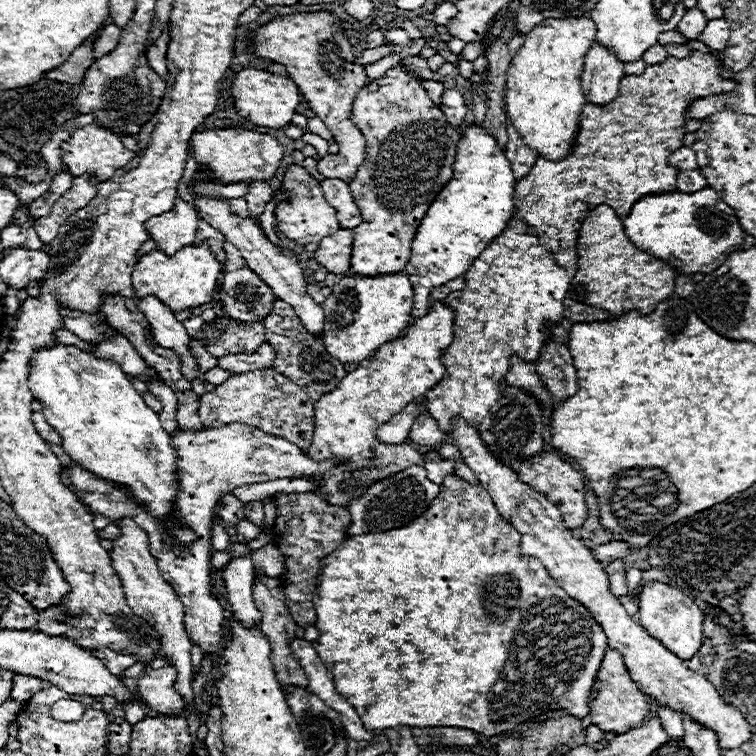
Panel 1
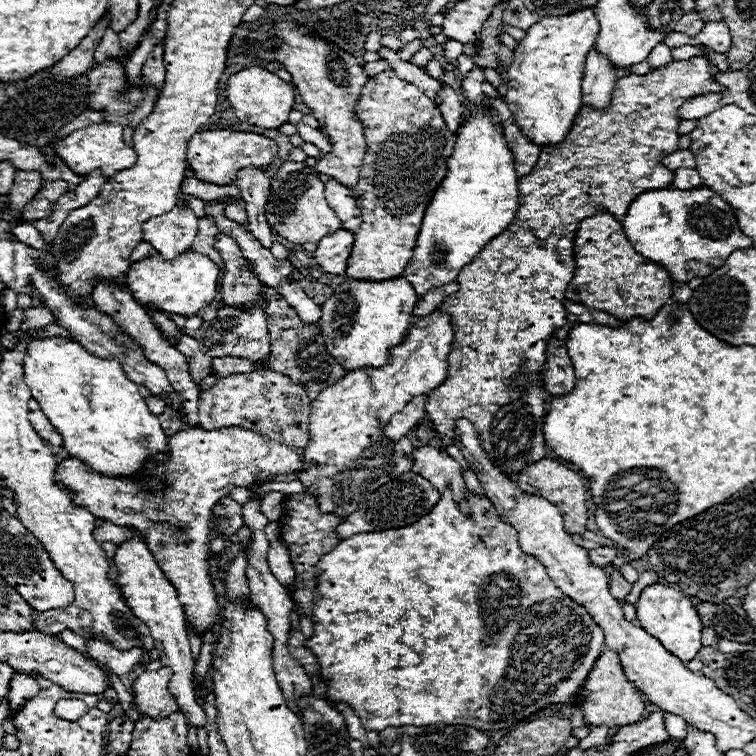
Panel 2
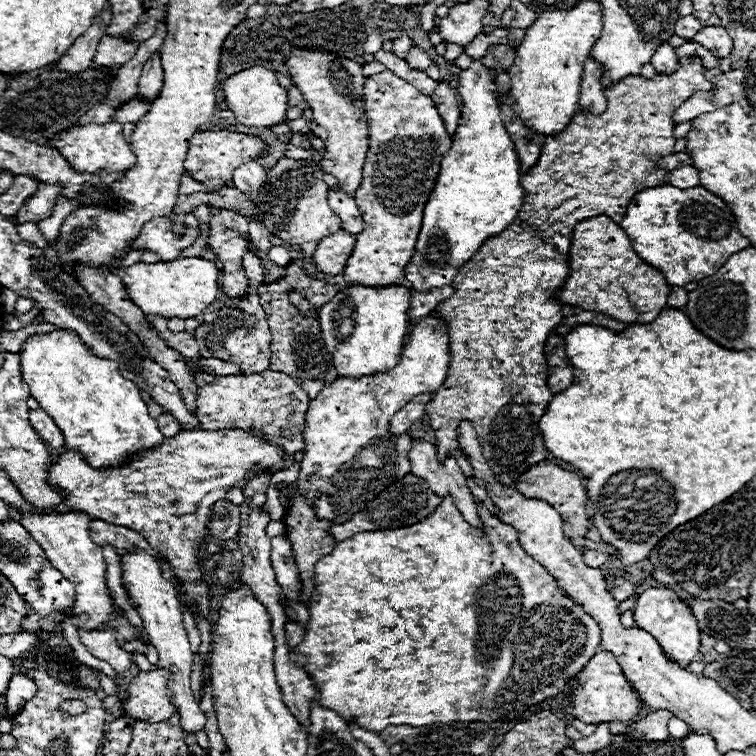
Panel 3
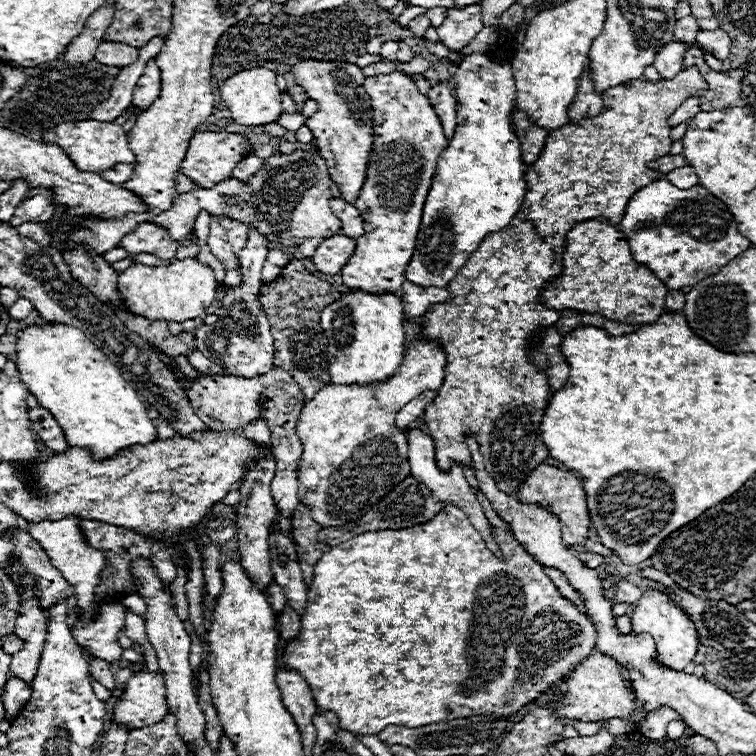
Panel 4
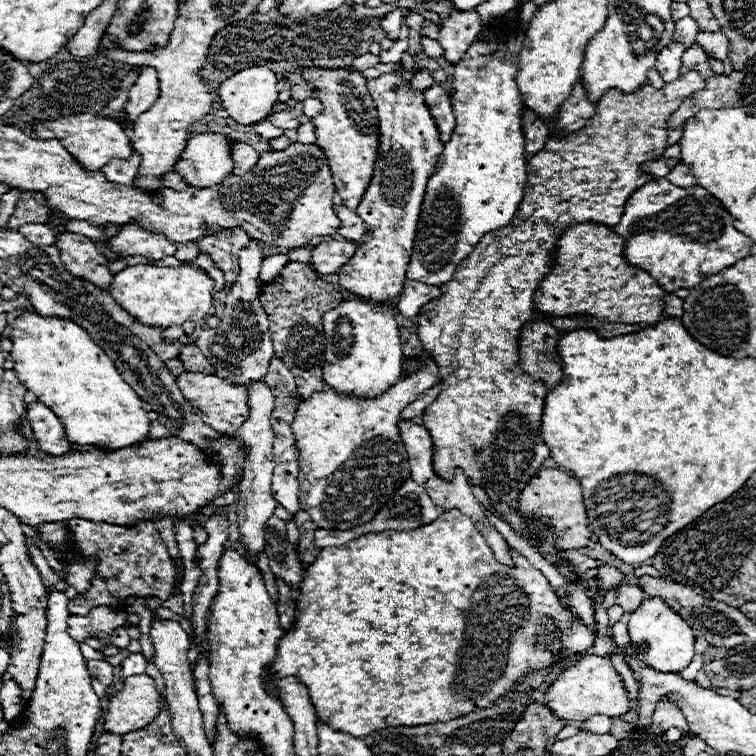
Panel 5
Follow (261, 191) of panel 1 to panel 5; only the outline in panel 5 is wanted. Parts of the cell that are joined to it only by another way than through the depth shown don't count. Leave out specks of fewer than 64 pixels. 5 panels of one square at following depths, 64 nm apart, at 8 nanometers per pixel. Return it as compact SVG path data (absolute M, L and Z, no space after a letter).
M236 142L236 144L232 146L232 158L234 158L232 174L242 176L244 172L250 172L250 170L256 166L260 154L258 154L252 146L248 146L248 144L244 144L244 142Z

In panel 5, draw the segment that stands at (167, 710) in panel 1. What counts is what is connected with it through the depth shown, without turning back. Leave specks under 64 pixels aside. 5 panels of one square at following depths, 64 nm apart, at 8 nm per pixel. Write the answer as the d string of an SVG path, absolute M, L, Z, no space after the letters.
M148 674L128 676L124 688L110 698L104 716L108 732L126 734L148 726L162 710L162 692L156 688L154 678Z

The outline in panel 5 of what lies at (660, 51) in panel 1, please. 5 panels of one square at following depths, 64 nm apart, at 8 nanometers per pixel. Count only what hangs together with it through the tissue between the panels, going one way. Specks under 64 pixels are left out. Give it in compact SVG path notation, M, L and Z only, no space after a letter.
M678 42L668 44L668 48L664 48L664 52L660 52L660 56L656 58L656 70L660 72L660 76L664 78L664 82L672 82L680 76L680 68L682 68L682 54L684 54L684 44L680 46Z

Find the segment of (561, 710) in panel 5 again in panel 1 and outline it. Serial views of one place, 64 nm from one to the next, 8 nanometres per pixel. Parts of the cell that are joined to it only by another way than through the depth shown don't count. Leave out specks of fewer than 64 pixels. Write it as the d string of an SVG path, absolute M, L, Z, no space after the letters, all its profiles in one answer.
M608 650L604 656L604 662L600 664L598 680L596 680L592 696L590 696L590 712L592 712L592 722L600 730L612 732L612 734L624 734L632 728L638 728L650 716L650 698L638 690L636 682L630 678L624 658L618 650Z

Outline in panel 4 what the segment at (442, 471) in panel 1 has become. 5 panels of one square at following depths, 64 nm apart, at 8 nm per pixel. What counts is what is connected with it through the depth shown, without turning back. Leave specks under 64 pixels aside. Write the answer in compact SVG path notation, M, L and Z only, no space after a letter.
M404 430L404 434L406 434L408 446L410 446L410 450L408 450L408 462L410 462L412 476L414 476L416 480L424 482L424 484L430 488L432 496L434 496L438 502L452 502L454 506L458 506L458 508L468 516L470 524L484 536L488 548L500 558L502 554L500 554L500 550L498 550L498 546L496 546L496 542L494 542L494 538L492 538L492 534L490 534L490 530L488 530L490 524L488 524L488 520L486 520L486 516L484 516L484 510L482 510L480 502L476 500L476 496L474 496L472 488L470 488L470 484L466 482L464 474L462 474L462 468L460 468L456 462L452 462L452 464L450 464L450 470L448 470L448 472L442 472L442 470L436 466L436 452L434 452L434 442L432 442L432 438L426 436L426 434L420 432L420 430Z

